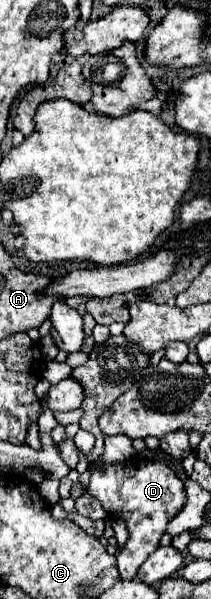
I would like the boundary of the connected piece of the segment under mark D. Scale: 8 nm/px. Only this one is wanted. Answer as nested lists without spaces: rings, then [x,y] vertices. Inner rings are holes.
[[[128,459],[116,465],[102,465],[92,471],[90,485],[86,489],[92,497],[96,497],[104,511],[116,519],[122,519],[128,527],[128,543],[116,555],[120,579],[134,579],[144,559],[156,551],[162,535],[166,533],[166,525],[182,511],[186,503],[184,481],[164,463],[146,461],[146,459]]]

